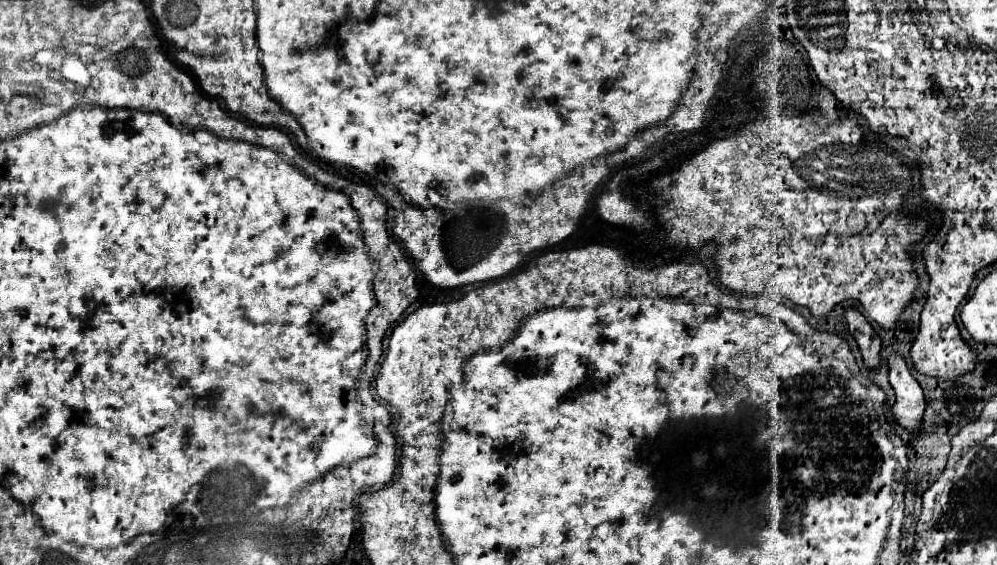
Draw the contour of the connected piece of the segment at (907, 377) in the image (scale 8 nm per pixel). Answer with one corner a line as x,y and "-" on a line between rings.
899,354
889,356
889,380
895,390
895,404
891,406
895,422
907,432
919,434
925,412
925,396

